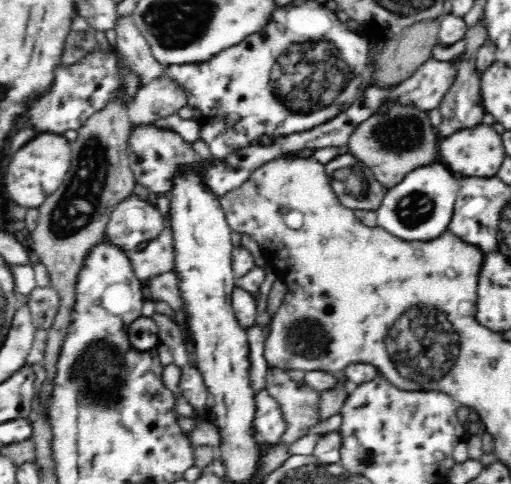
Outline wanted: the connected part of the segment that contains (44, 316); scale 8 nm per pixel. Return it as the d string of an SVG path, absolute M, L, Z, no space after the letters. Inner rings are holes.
M50 286L36 287L28 296L34 326L48 330L58 312L58 293Z

